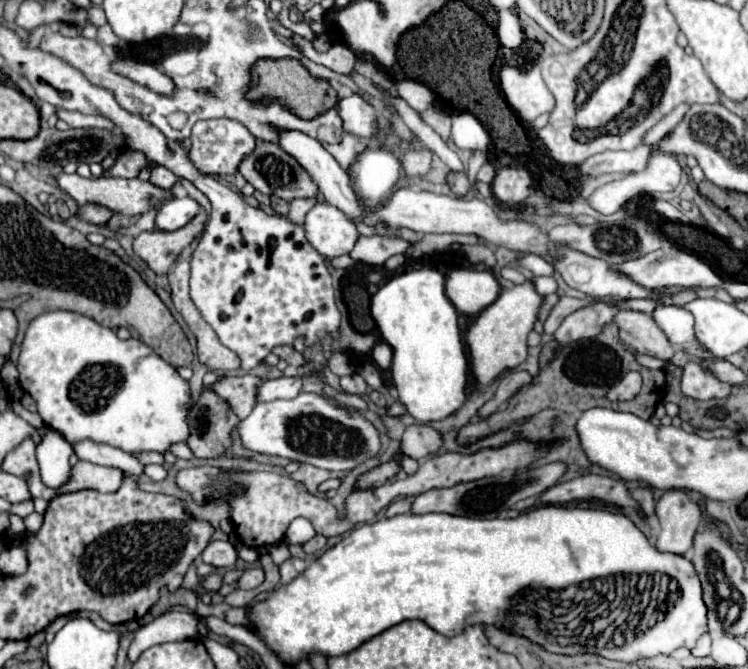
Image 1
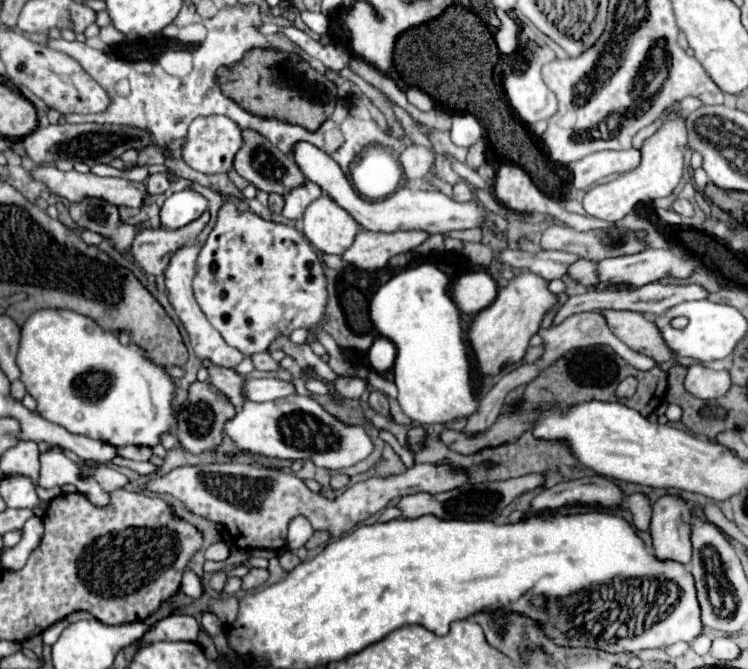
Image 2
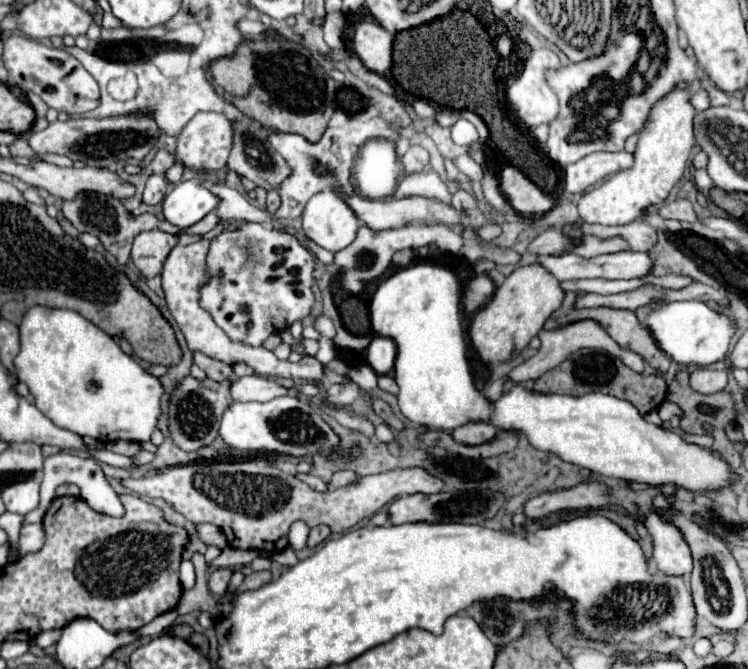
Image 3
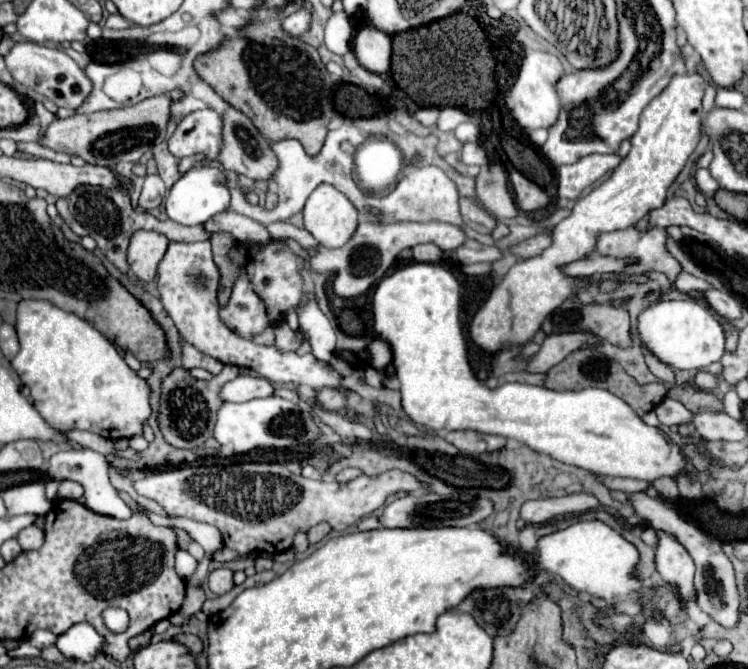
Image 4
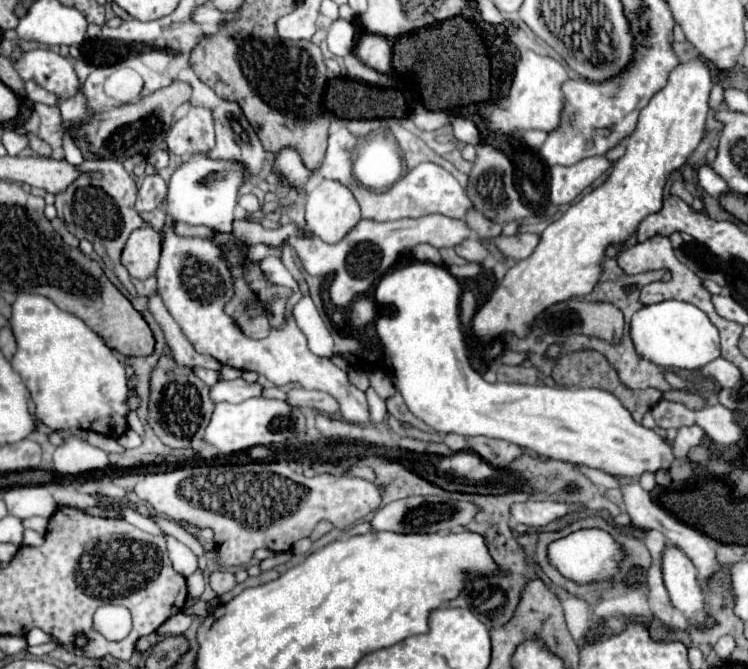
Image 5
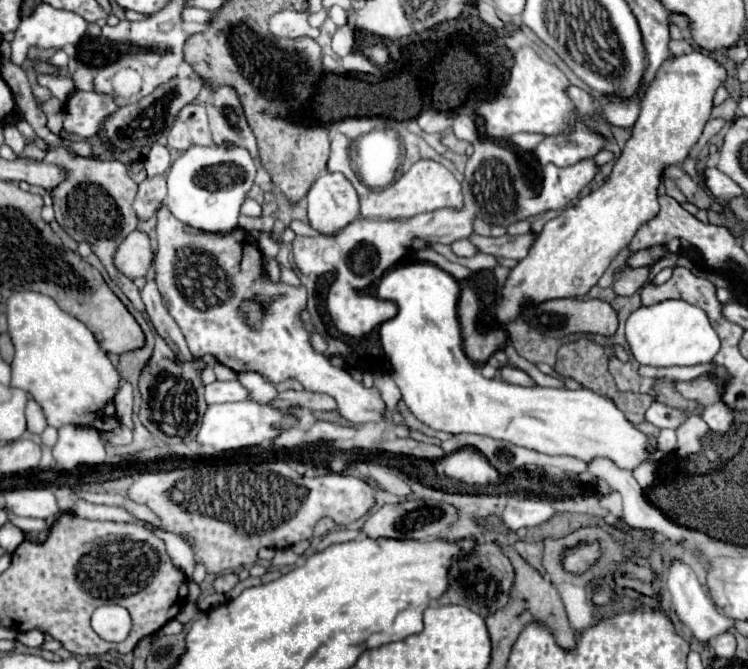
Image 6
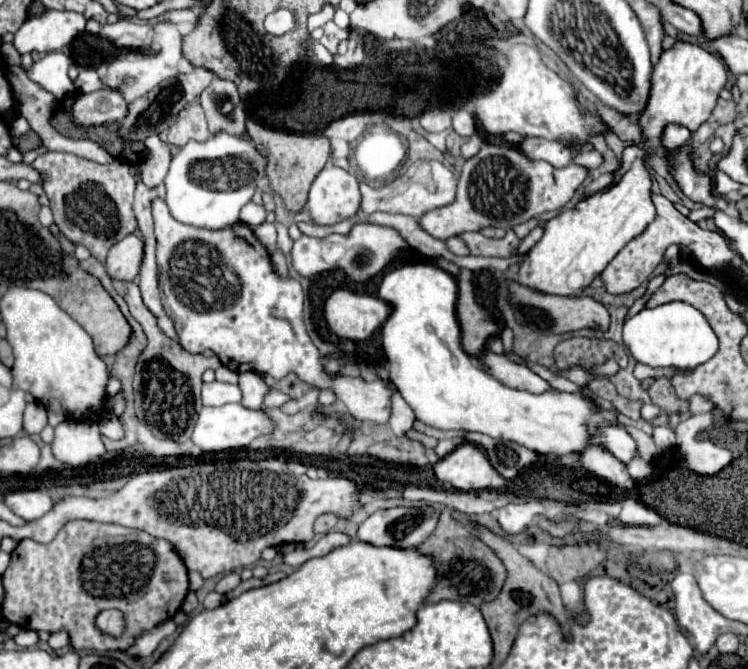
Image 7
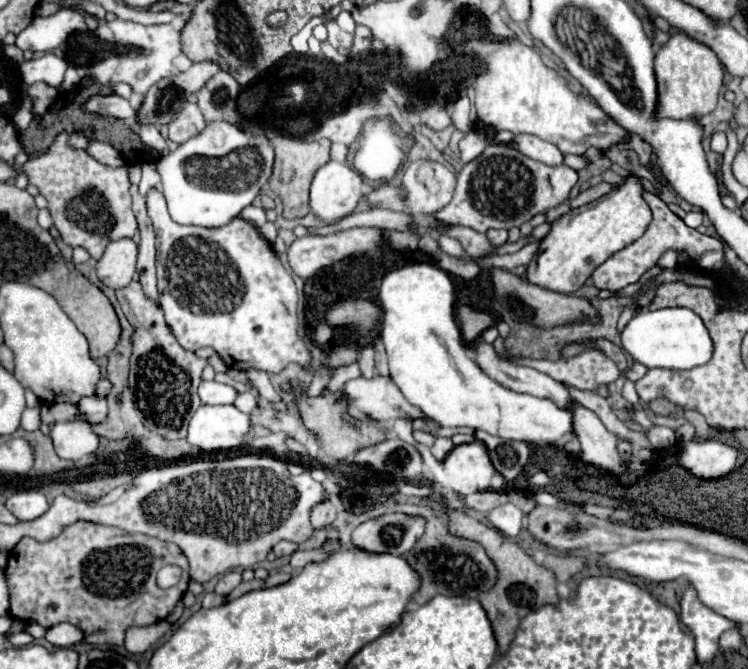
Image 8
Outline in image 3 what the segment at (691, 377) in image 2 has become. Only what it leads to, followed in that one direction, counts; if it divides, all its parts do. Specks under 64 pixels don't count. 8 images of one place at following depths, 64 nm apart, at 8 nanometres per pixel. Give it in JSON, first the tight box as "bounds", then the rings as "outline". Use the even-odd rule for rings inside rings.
{"bounds":[690,368,728,394],"outline":[[[694,368],[690,372],[690,386],[700,394],[716,394],[724,390],[728,374],[724,370],[710,370],[710,368]]]}

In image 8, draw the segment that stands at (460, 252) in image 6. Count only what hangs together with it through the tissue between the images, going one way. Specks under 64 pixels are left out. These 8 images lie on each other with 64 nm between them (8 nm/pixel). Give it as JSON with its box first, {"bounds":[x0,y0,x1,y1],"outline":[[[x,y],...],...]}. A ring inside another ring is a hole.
{"bounds":[438,236,464,256],"outline":[[[440,236],[438,246],[442,252],[446,252],[450,256],[464,256],[464,248],[460,248],[460,242],[452,240],[450,236]]]}

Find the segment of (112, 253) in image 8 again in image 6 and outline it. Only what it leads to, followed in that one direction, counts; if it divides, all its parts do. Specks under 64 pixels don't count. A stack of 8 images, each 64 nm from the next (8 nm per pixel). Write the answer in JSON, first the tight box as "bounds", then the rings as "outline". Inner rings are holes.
{"bounds":[114,230,154,280],"outline":[[[134,230],[126,236],[126,240],[114,252],[114,266],[118,272],[128,276],[130,280],[142,278],[150,272],[154,252],[152,242],[144,232]]]}

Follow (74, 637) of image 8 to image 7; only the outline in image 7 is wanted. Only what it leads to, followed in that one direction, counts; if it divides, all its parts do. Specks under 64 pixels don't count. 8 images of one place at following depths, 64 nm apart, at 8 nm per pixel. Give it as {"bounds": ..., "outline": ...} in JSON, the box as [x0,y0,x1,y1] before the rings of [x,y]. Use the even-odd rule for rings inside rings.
{"bounds":[48,630,70,650],"outline":[[[60,630],[56,634],[50,634],[50,640],[48,644],[52,646],[52,650],[58,650],[58,648],[64,648],[70,644],[70,634],[66,630]]]}

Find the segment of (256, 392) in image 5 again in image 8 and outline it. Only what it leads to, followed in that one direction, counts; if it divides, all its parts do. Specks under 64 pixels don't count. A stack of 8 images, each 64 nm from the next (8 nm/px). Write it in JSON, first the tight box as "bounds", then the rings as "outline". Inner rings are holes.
{"bounds":[198,380,238,404],"outline":[[[212,380],[212,382],[202,382],[198,386],[198,396],[202,404],[232,404],[238,392],[226,384],[218,384]]]}

